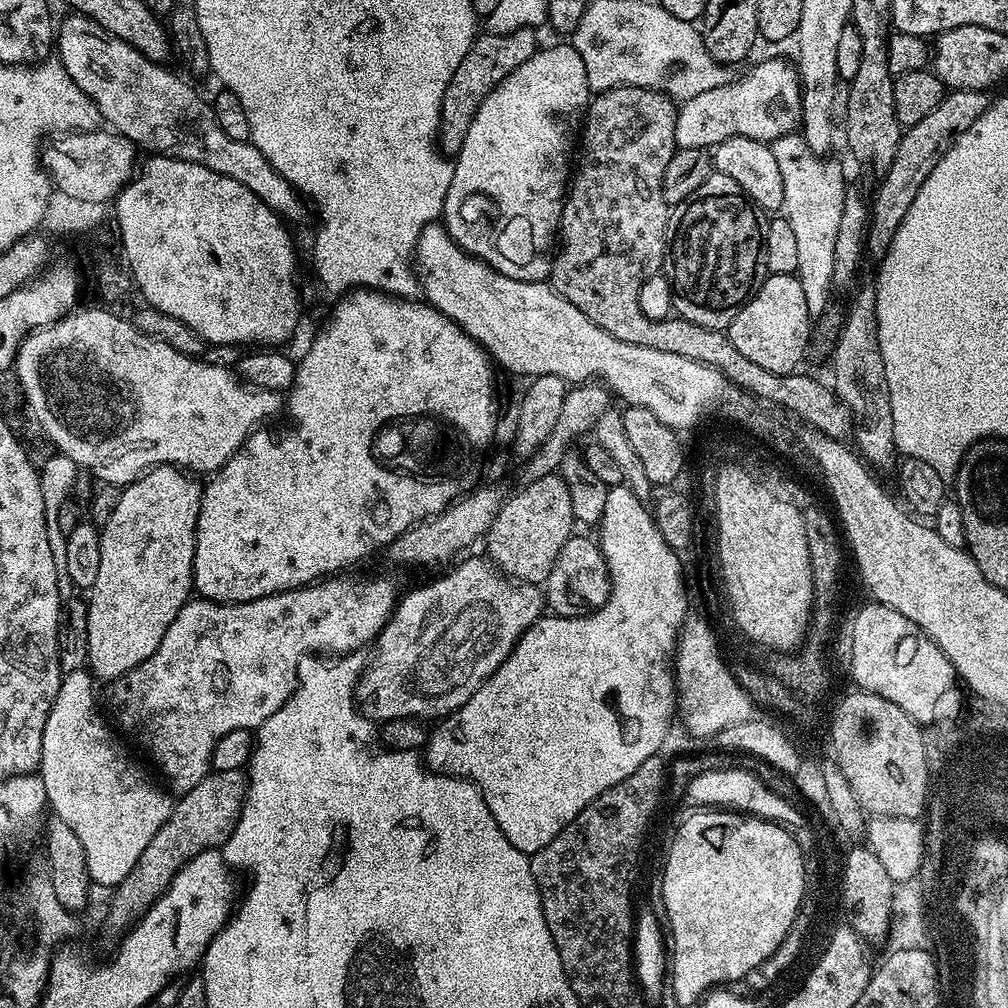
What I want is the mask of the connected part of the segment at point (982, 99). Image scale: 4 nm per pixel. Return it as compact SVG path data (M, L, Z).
M958 88L949 91L942 98L942 102L938 102L938 106L934 106L934 110L930 110L926 118L922 118L922 122L914 122L914 126L903 129L894 162L890 162L888 171L883 173L881 180L884 181L876 192L876 208L874 204L874 215L870 220L871 231L885 234L895 232L910 202L918 198L918 190L922 190L922 182L926 182L930 170L938 166L938 162L950 150L954 141L966 130L970 130L970 126L974 126L974 122L986 111L989 103L987 91Z

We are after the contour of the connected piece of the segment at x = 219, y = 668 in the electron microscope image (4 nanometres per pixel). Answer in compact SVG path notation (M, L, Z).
M384 576L378 577L377 580L340 579L344 578L325 578L311 586L295 588L289 592L279 592L273 596L263 596L241 604L219 604L203 598L189 599L188 603L182 606L182 610L178 610L178 618L174 618L174 622L170 622L170 630L166 630L166 638L162 638L162 642L158 642L158 650L154 650L154 654L150 654L150 658L146 658L146 662L142 662L111 685L112 712L116 715L117 722L120 723L121 729L119 728L119 731L125 737L127 737L126 735L133 736L148 751L149 758L160 767L161 774L168 779L169 785L167 784L167 787L173 793L183 794L194 790L194 786L198 786L198 782L202 782L202 778L208 775L214 746L218 746L218 738L222 738L222 734L230 734L230 730L259 728L262 722L266 722L266 718L270 718L270 714L277 712L290 699L292 689L297 685L296 671L301 658L309 654L355 652L363 649L363 644L371 645L380 635L385 624L392 617L392 609L398 603L398 591L396 592L395 586Z

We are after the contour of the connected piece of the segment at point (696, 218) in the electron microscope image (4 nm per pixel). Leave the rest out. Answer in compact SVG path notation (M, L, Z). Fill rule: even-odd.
M713 174L690 194L681 204L671 209L668 218L668 238L663 271L672 287L673 309L683 319L707 328L727 329L733 318L746 306L765 278L764 239L766 238L766 216L749 200L747 194L734 182Z

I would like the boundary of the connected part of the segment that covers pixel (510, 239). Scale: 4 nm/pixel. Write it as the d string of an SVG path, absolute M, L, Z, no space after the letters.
M571 43L556 44L553 48L541 47L522 66L515 68L510 75L503 80L496 89L488 95L478 106L478 110L472 115L470 126L466 130L466 138L462 142L459 152L454 157L456 169L454 178L450 178L450 190L446 190L446 202L442 213L442 223L448 229L452 241L467 252L470 256L476 256L482 262L486 262L494 270L506 274L510 278L518 278L522 282L544 282L549 279L552 262L554 259L554 245L558 240L560 227L560 211L564 209L564 197L566 185L570 180L570 164L568 168L568 155L572 152L572 143L577 143L578 133L582 128L582 121L586 115L586 109L590 103L590 89L586 82L586 66L582 66L582 58L578 50Z

